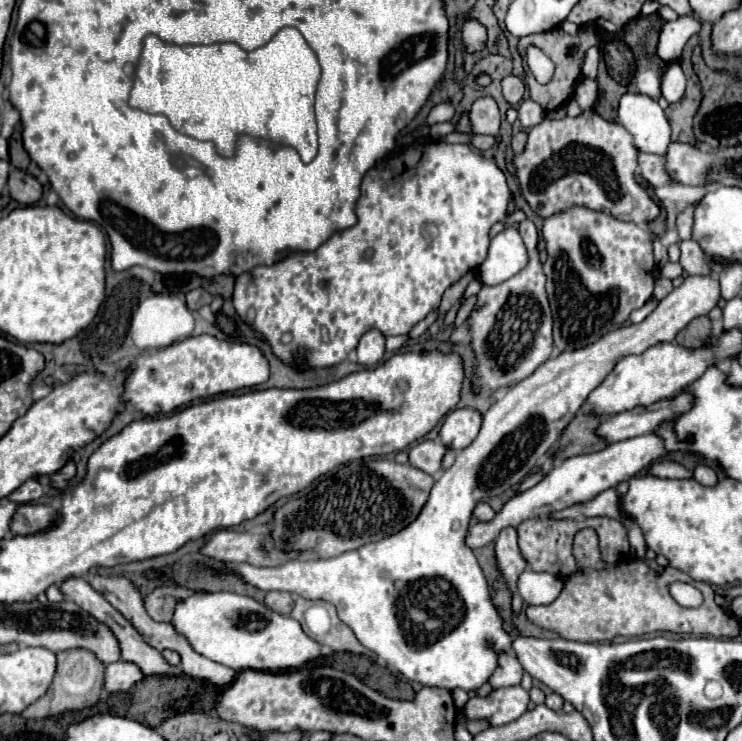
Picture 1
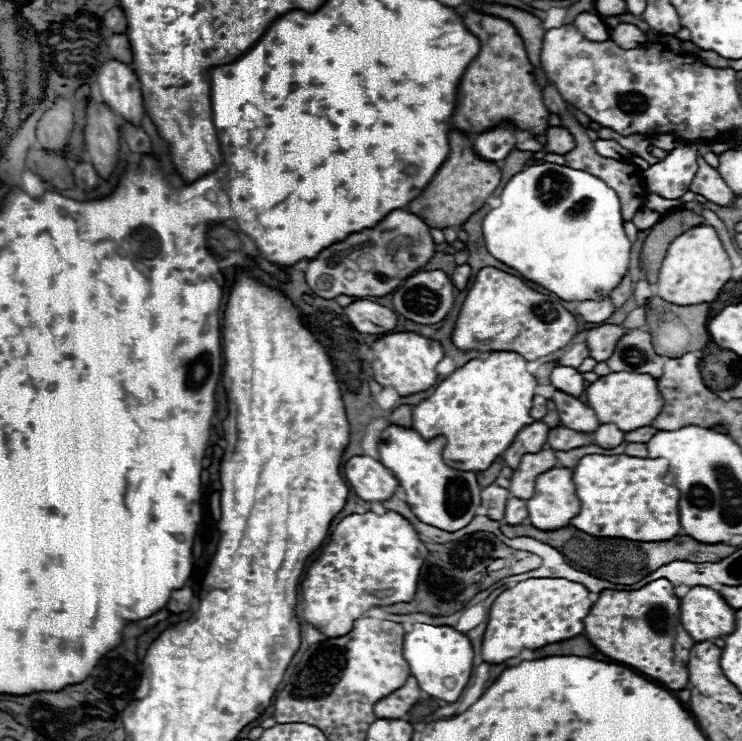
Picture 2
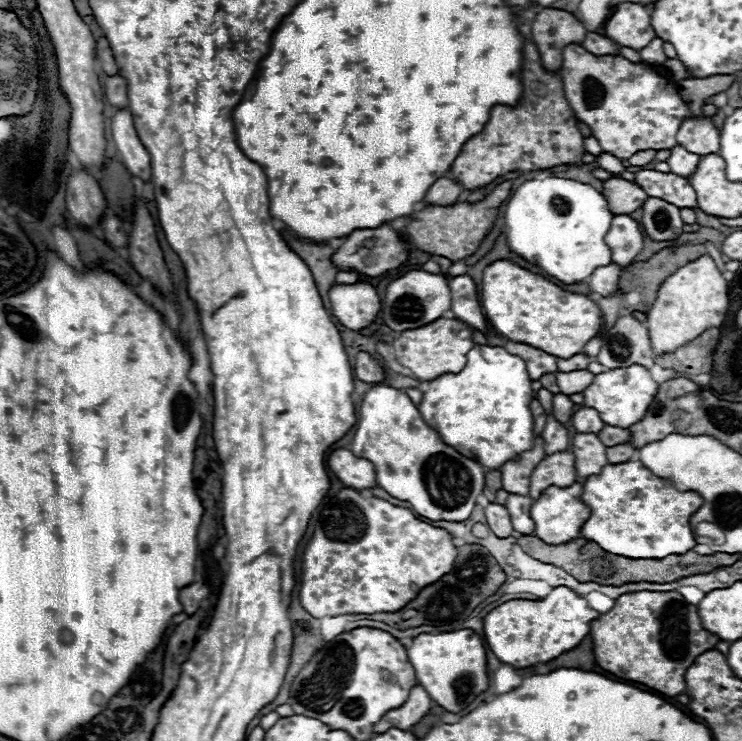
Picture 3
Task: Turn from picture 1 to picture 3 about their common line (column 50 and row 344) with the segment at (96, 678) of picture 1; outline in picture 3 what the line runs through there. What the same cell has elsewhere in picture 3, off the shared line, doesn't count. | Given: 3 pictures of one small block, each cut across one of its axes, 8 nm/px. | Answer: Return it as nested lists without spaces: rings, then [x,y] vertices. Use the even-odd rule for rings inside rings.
[[[708,328],[704,334],[680,346],[678,350],[664,356],[656,356],[656,364],[662,368],[680,370],[688,374],[706,374],[712,370],[712,354],[718,344],[718,338],[720,330]]]

